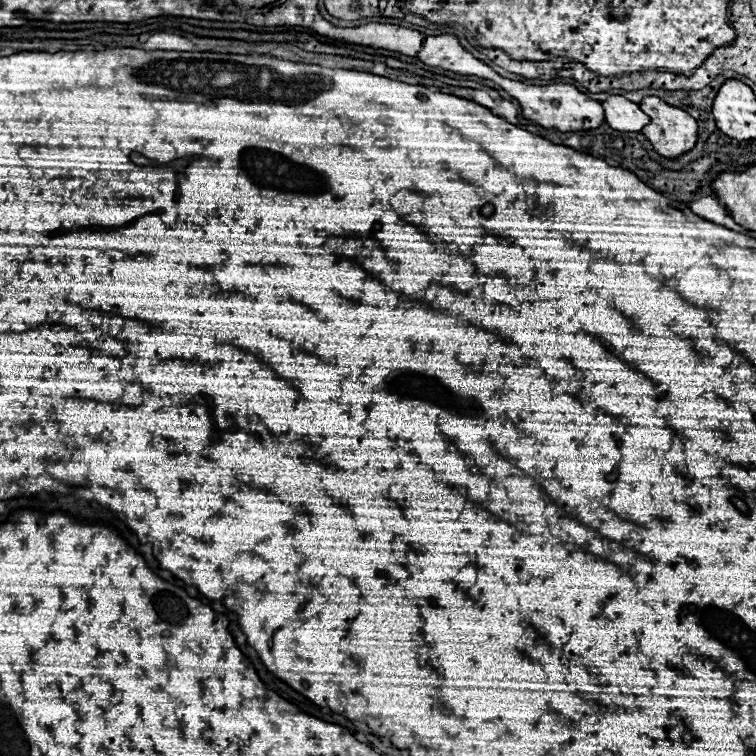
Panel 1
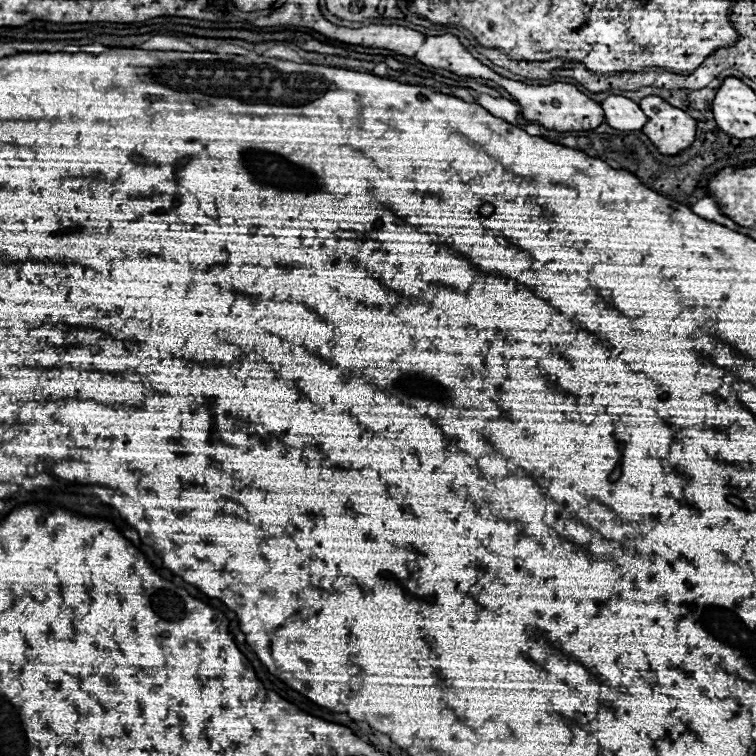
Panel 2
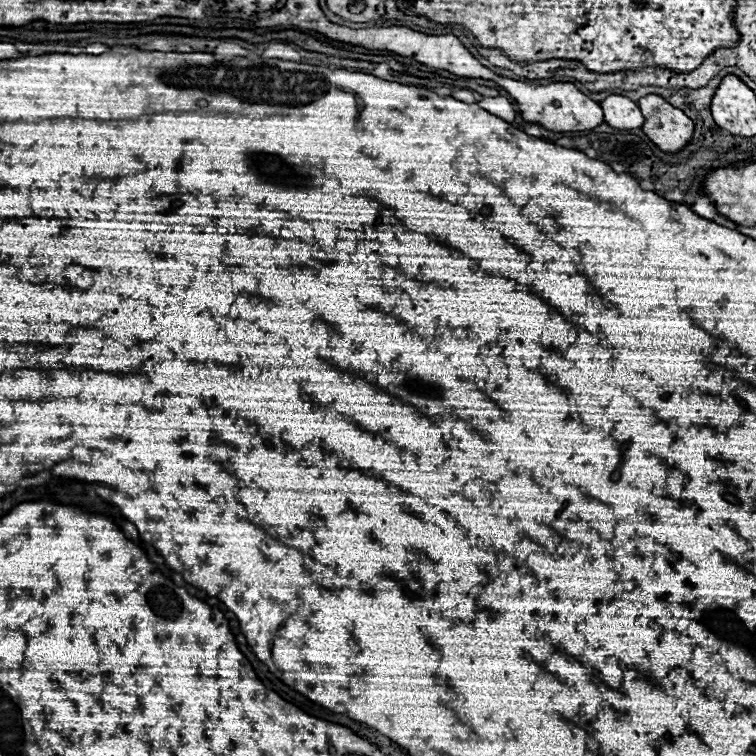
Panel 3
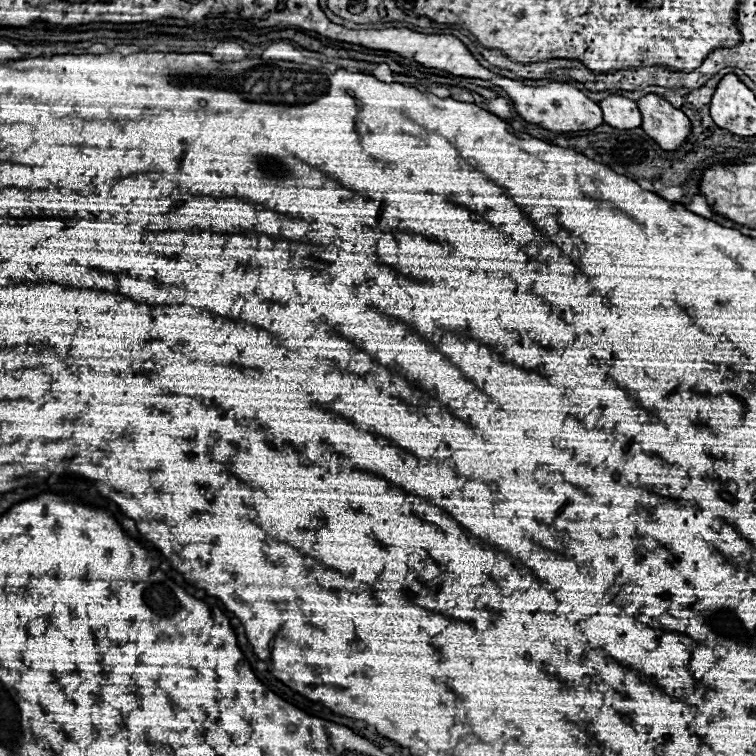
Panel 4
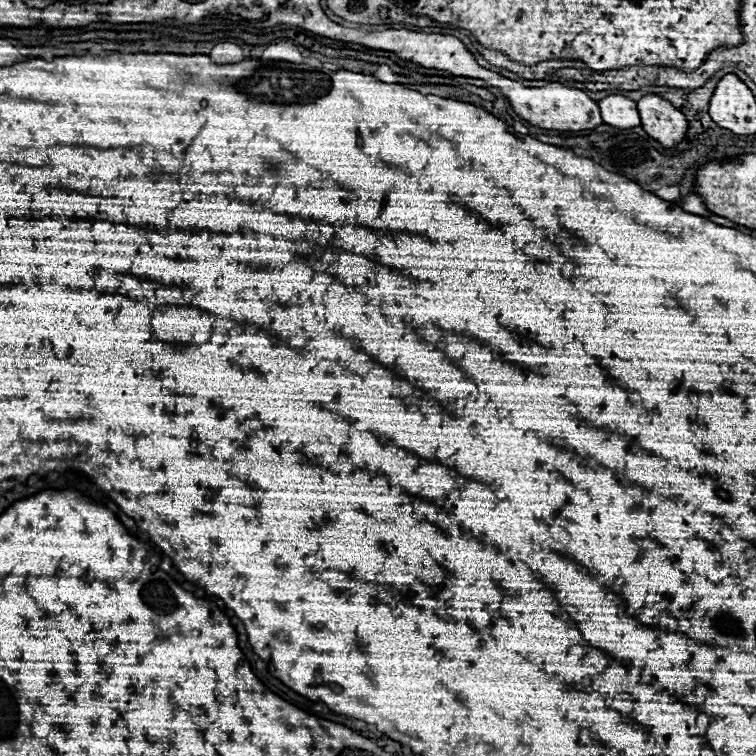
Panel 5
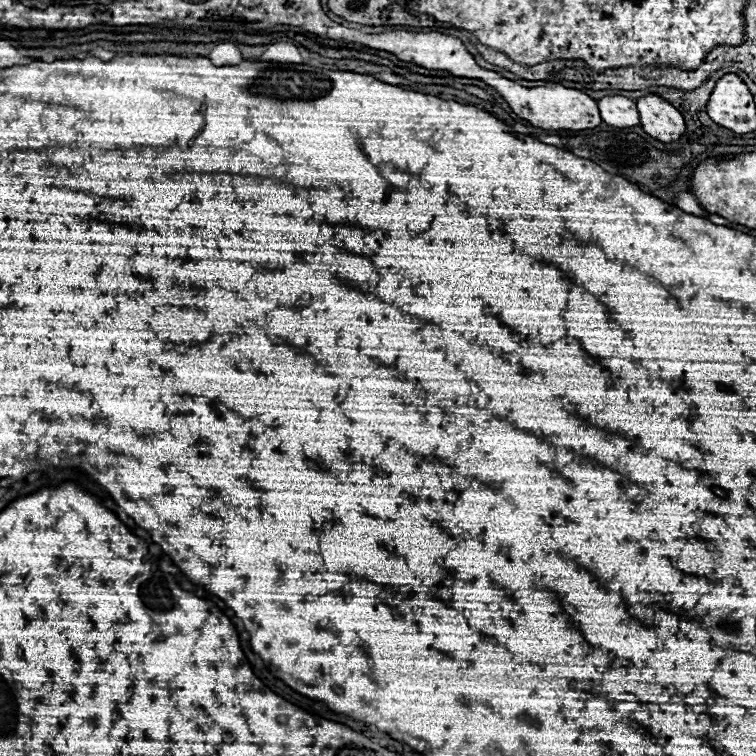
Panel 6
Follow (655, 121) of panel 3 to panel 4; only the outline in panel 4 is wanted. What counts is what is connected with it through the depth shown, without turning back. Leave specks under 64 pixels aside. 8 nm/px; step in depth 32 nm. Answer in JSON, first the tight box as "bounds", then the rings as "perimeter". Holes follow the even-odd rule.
{"bounds":[638,94,692,150],"perimeter":[[[656,94],[638,100],[642,112],[642,130],[662,148],[678,150],[690,136],[692,124],[686,114]]]}

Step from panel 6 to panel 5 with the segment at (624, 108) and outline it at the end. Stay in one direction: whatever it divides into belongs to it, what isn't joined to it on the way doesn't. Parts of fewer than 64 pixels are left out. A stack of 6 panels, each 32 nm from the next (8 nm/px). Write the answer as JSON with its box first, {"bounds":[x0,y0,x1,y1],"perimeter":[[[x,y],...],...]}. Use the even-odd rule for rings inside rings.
{"bounds":[598,96,640,128],"perimeter":[[[606,96],[598,102],[602,110],[602,118],[606,124],[614,128],[636,128],[640,126],[640,114],[636,110],[636,102],[624,96]]]}

